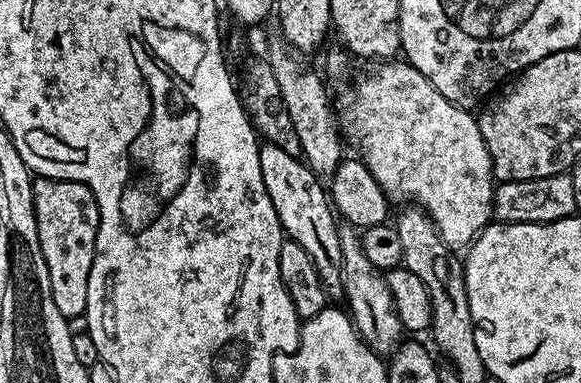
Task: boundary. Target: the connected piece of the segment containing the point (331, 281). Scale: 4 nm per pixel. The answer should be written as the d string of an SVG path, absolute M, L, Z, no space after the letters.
M264 142L259 153L259 167L267 195L275 206L284 234L303 246L319 273L326 294L337 299L344 296L342 285L342 247L339 245L340 228L328 192L320 179L302 158L287 153L281 146Z

